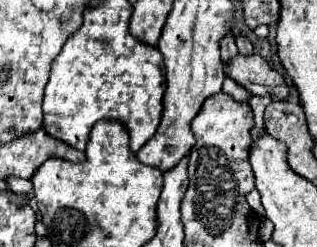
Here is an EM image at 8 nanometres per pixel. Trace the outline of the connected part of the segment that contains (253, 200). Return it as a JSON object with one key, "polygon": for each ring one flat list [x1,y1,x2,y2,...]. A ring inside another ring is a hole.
{"polygon":[[253,189,246,195,246,200,255,214,265,216,265,210,261,203,260,194,256,189]]}

